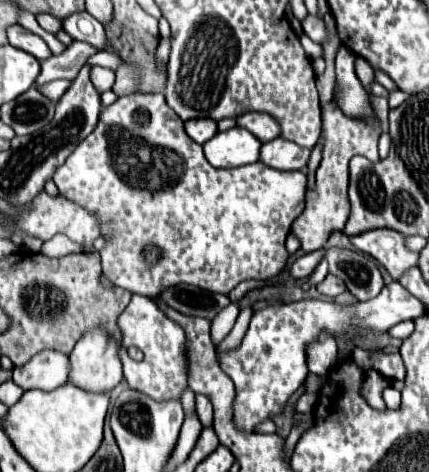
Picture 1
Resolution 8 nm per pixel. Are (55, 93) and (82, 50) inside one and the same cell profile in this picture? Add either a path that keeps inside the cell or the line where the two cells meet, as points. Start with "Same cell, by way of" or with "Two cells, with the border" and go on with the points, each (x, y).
Two cells, with the border (38, 90), (41, 89), (41, 87), (44, 87), (46, 84), (53, 82), (54, 80), (68, 79), (71, 81)

